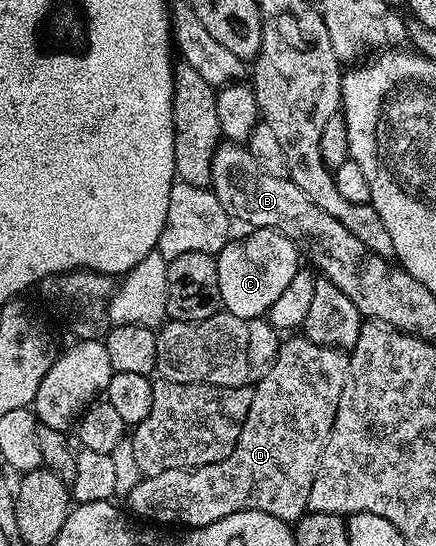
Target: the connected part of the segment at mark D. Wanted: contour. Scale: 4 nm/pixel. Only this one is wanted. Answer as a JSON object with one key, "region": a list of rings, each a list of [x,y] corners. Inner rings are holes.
{"region":[[[302,334],[291,336],[294,336],[291,340],[283,339],[279,343],[272,360],[274,365],[263,374],[259,384],[253,385],[252,406],[248,410],[248,418],[244,418],[244,426],[232,454],[208,466],[169,468],[164,470],[164,474],[142,476],[138,484],[124,496],[125,507],[139,521],[150,522],[146,520],[154,519],[162,524],[183,524],[183,529],[189,530],[220,522],[220,518],[228,518],[228,514],[237,512],[267,512],[281,520],[296,522],[307,511],[312,478],[340,406],[340,394],[348,378],[350,358],[341,348],[314,344]],[[310,368],[327,368],[330,373],[326,376],[326,384],[317,380]]]}

